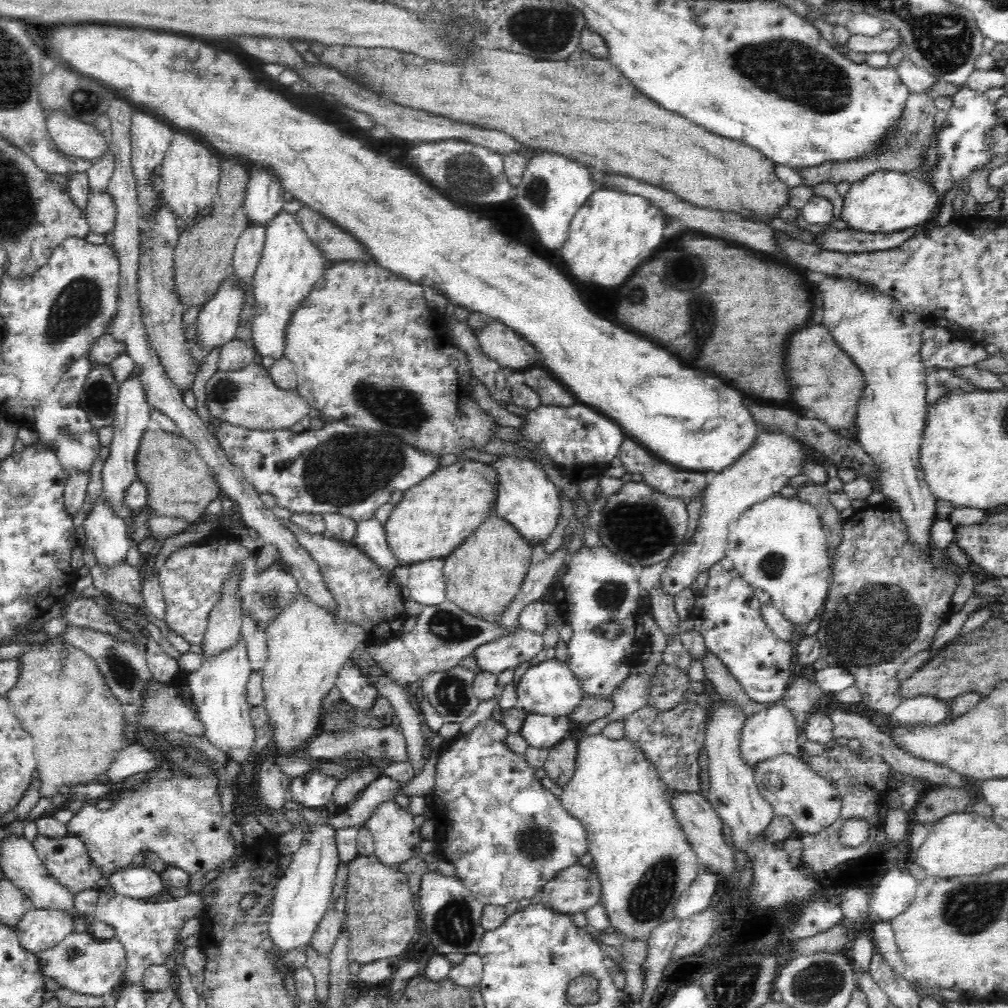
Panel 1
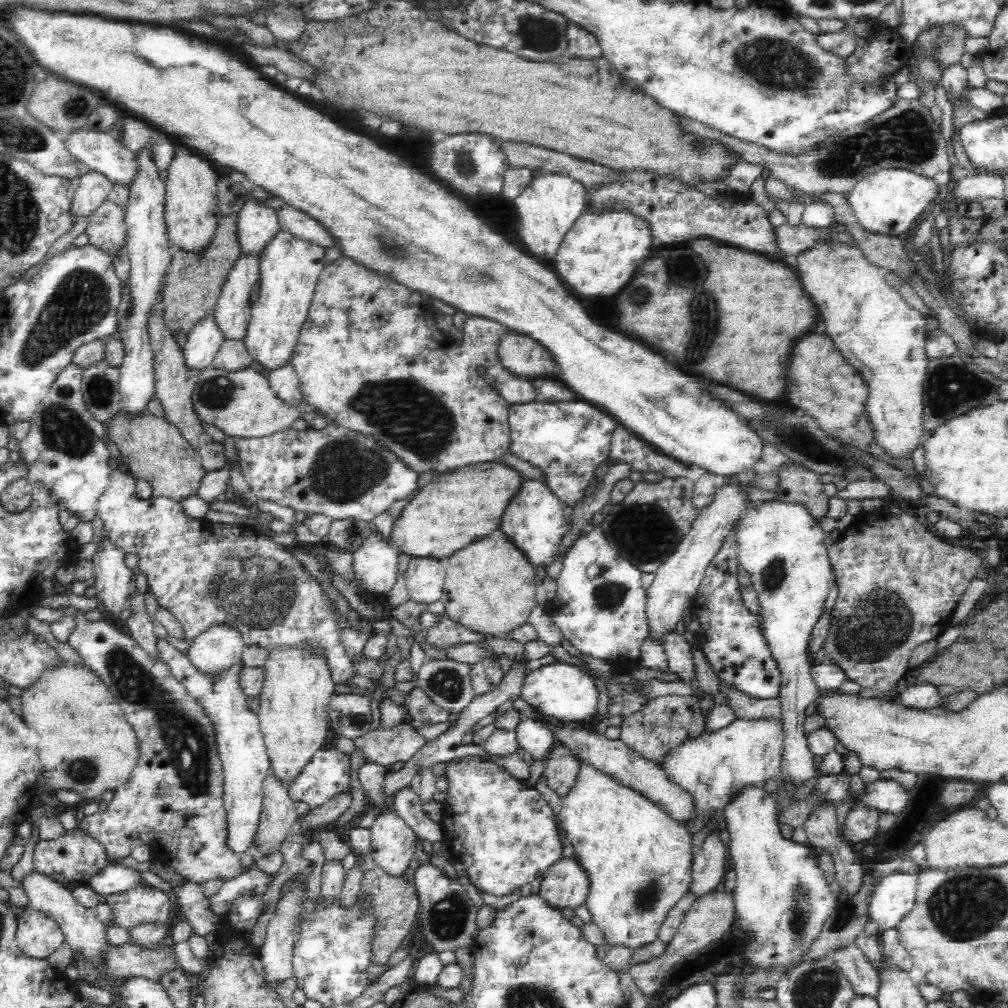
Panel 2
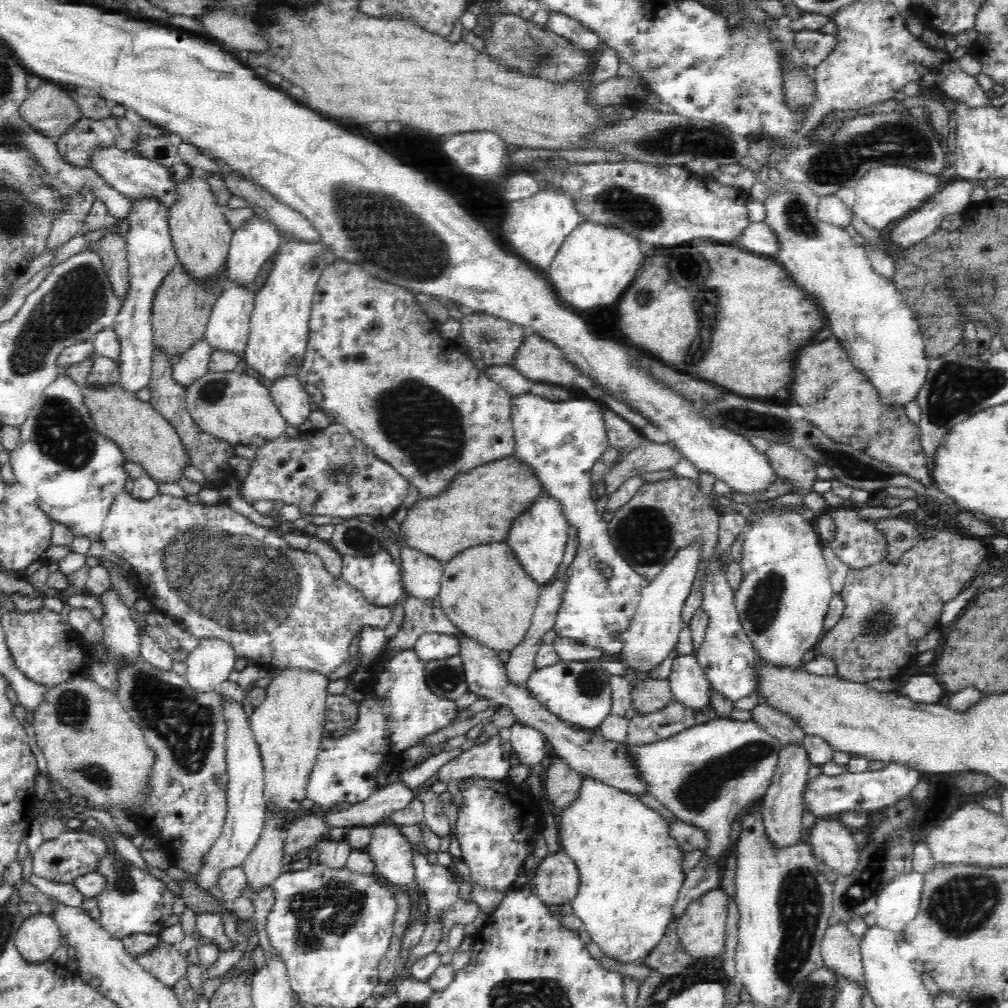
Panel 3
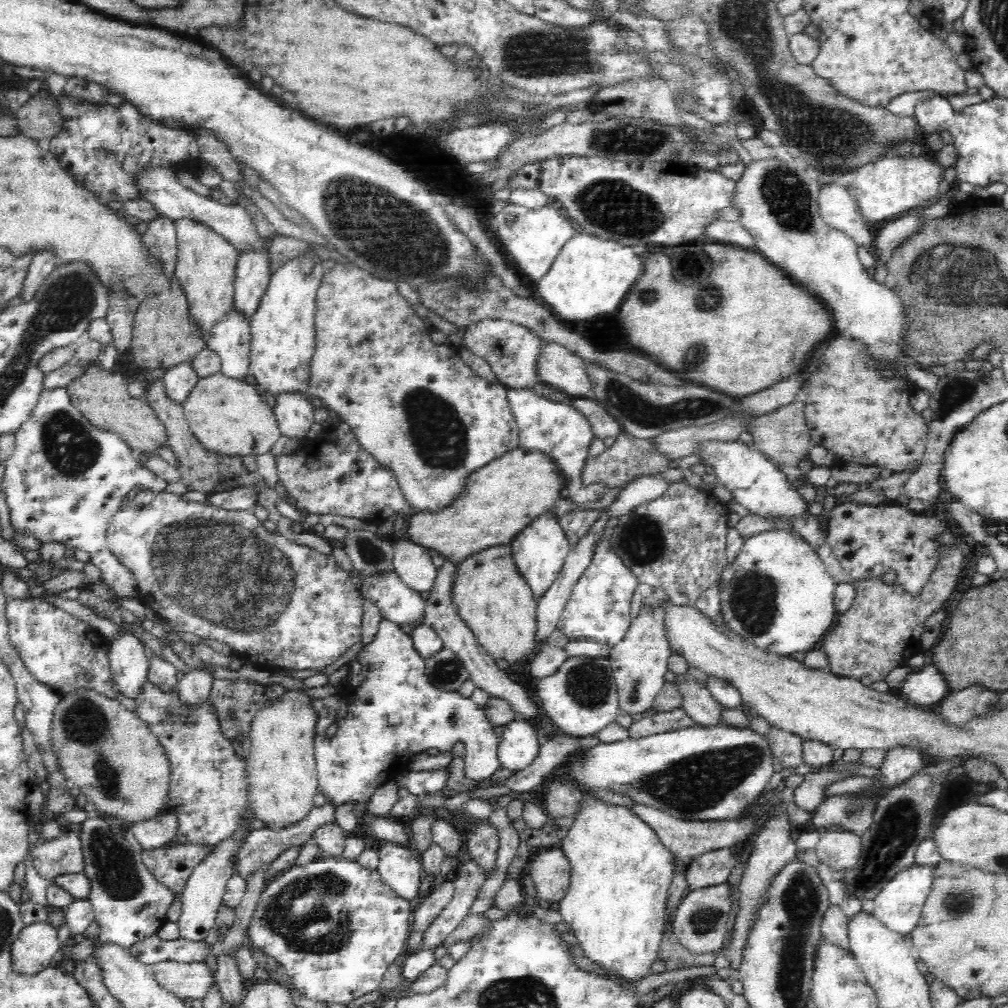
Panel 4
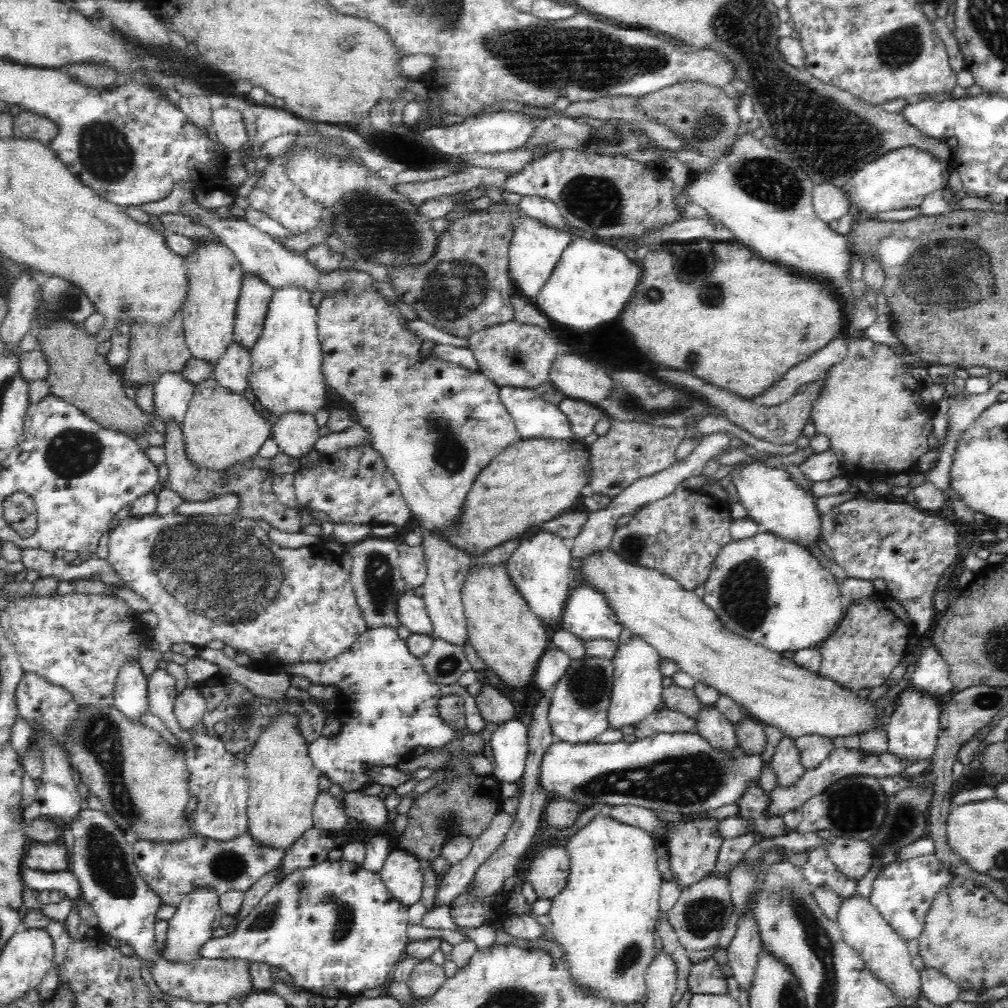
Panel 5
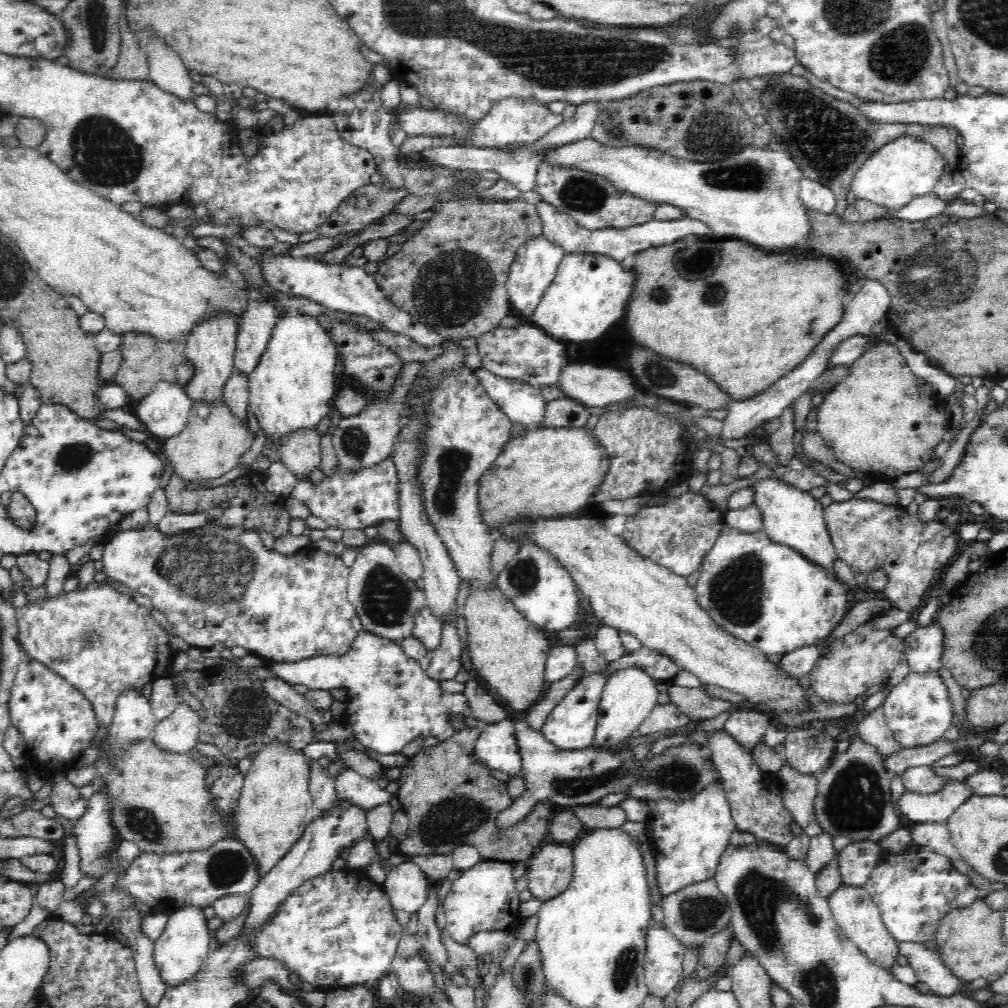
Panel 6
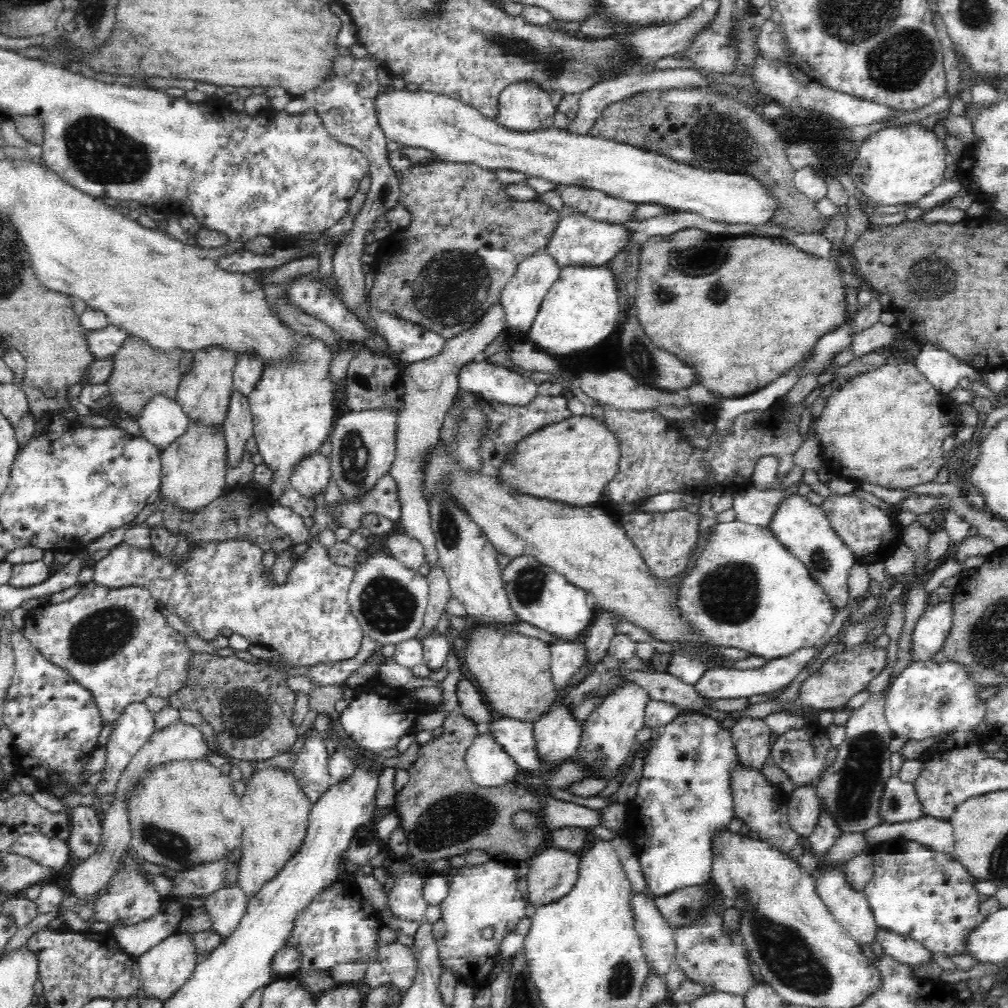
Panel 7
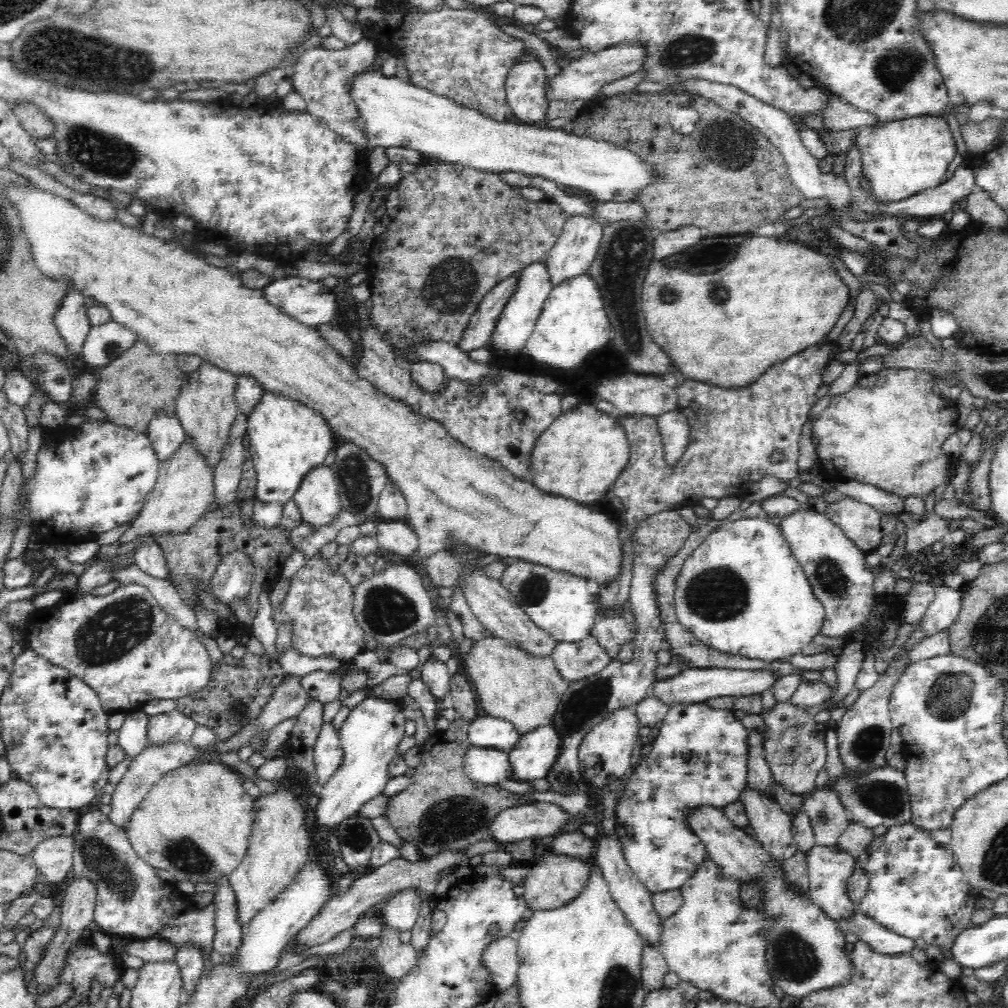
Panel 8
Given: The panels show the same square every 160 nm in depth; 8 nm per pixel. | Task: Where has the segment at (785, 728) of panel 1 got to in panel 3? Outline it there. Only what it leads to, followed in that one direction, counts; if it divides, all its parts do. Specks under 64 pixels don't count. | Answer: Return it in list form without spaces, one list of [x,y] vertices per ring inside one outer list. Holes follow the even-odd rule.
[[[725,718],[710,720],[670,737],[668,740],[643,748],[629,746],[640,771],[640,777],[648,781],[652,796],[670,809],[677,821],[702,831],[706,839],[702,857],[707,858],[709,862],[720,862],[726,850],[730,848],[732,827],[736,825],[742,809],[750,801],[763,797],[768,790],[783,745],[778,738],[770,735],[752,720],[741,722]]]

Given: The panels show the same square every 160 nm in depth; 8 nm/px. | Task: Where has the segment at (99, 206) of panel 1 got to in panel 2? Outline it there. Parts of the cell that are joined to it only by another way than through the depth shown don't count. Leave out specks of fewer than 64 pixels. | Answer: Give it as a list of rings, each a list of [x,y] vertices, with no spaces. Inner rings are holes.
[[[107,199],[87,218],[89,245],[96,246],[112,256],[125,246],[127,227],[125,216],[112,200]]]

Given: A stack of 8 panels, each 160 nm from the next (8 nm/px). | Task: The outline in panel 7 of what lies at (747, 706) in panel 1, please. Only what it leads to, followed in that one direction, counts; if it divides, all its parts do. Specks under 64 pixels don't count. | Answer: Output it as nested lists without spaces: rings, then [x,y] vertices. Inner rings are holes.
[[[813,784],[796,786],[788,795],[789,824],[800,837],[807,837],[816,829],[821,814],[816,789]]]

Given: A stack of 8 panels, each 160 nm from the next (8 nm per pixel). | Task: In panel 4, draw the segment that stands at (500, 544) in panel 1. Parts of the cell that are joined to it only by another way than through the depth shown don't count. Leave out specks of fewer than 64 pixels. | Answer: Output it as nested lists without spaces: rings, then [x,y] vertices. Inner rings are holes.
[[[509,544],[482,549],[480,552],[464,557],[456,565],[451,582],[451,603],[459,618],[478,637],[484,650],[495,659],[505,659],[509,664],[518,662],[524,655],[533,655],[536,652],[533,640],[536,632],[537,600],[534,597],[534,591],[530,589],[530,585],[516,568],[516,561],[514,561],[513,552],[510,552]]]

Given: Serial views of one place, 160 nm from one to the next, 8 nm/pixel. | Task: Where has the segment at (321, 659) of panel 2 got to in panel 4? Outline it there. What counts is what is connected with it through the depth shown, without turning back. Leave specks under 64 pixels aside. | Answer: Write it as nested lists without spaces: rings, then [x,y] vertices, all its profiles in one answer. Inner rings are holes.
[[[305,686],[302,688],[292,688],[292,690],[285,690],[282,696],[271,700],[254,716],[254,720],[252,722],[250,732],[248,736],[250,737],[250,741],[252,741],[252,747],[250,748],[250,756],[246,762],[245,772],[246,772],[246,780],[247,780],[247,799],[250,802],[250,807],[253,808],[253,812],[257,814],[257,821],[261,824],[264,824],[268,828],[272,828],[273,830],[282,830],[282,828],[286,828],[288,826],[292,826],[292,824],[296,824],[296,822],[300,822],[308,816],[312,807],[314,807],[313,798],[317,794],[317,763],[315,760],[315,736],[317,723],[319,722],[319,717],[317,714],[317,710],[314,709],[313,699],[308,696],[308,692],[304,690]]]

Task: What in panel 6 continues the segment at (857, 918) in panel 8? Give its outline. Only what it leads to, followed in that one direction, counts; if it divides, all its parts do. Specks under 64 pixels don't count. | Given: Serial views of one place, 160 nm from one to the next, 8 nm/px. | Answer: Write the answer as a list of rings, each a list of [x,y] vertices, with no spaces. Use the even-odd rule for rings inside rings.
[[[900,942],[900,952],[906,956],[914,969],[918,982],[924,982],[936,996],[949,997],[960,988],[959,981],[938,959],[936,952],[927,949],[923,943]]]

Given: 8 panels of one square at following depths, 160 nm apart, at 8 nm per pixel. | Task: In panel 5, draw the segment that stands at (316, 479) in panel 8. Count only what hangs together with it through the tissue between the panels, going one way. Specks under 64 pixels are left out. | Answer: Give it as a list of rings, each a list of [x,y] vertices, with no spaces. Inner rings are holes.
[[[286,411],[279,414],[273,427],[273,440],[283,452],[293,458],[308,454],[319,437],[314,413]]]

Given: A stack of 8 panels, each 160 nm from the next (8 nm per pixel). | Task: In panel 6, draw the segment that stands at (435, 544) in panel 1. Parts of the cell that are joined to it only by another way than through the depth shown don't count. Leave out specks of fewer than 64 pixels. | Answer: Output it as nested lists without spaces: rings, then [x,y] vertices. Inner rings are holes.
[[[546,428],[525,430],[504,446],[492,466],[481,476],[477,491],[479,518],[490,532],[500,532],[510,524],[532,524],[538,520],[568,517],[582,507],[593,506],[594,492],[607,473],[605,449],[593,437],[591,430],[582,428]]]

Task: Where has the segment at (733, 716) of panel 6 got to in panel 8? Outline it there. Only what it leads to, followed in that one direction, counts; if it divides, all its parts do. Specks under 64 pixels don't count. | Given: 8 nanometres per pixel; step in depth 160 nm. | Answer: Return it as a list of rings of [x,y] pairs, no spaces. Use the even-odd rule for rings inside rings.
[[[756,729],[749,730],[746,735],[746,749],[748,749],[747,784],[762,793],[772,796],[771,784],[773,776],[765,758],[765,737],[764,733]]]

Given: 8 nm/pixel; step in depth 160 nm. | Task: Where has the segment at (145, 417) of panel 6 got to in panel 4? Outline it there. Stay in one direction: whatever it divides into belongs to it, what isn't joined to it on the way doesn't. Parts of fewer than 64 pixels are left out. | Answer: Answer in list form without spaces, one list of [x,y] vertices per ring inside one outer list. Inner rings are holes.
[[[192,360],[175,364],[167,369],[162,377],[168,396],[180,401],[180,403],[187,399],[188,394],[190,394],[190,391],[200,379],[196,369],[194,369],[194,361]]]

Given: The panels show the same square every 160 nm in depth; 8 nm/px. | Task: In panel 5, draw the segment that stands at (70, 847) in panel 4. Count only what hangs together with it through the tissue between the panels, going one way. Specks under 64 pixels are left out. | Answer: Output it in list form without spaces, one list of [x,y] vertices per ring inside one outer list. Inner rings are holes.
[[[59,839],[50,843],[30,843],[26,856],[22,858],[22,867],[34,871],[60,872],[68,870],[70,852],[68,844]]]

